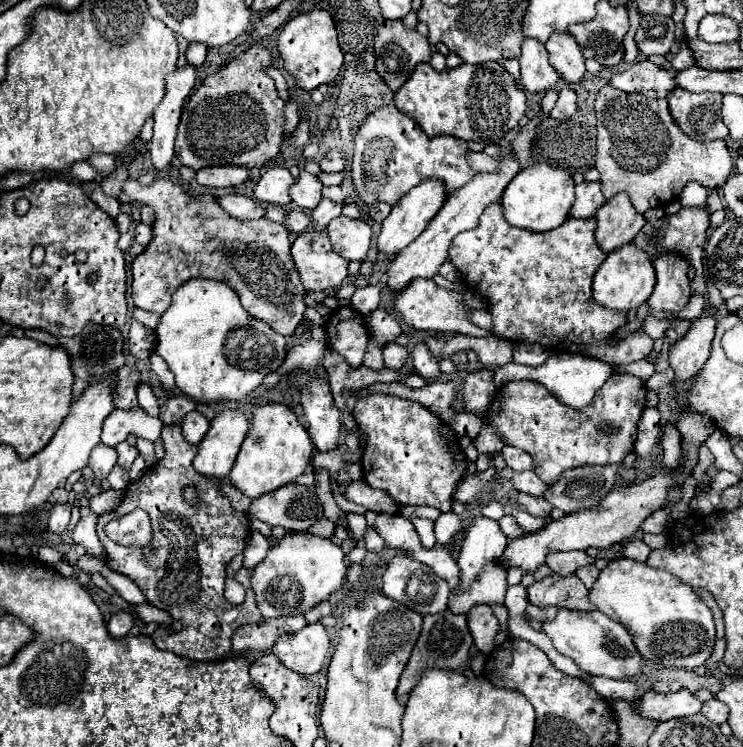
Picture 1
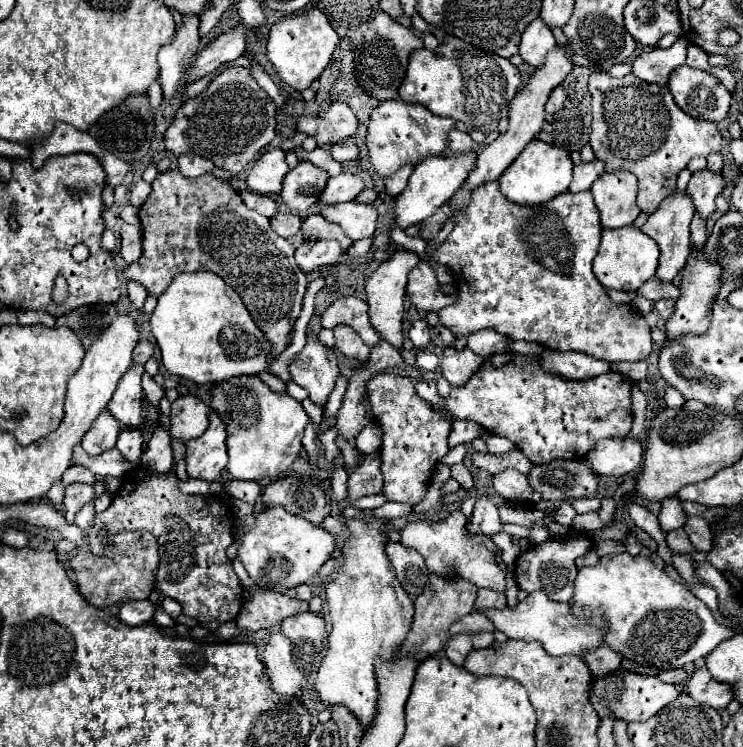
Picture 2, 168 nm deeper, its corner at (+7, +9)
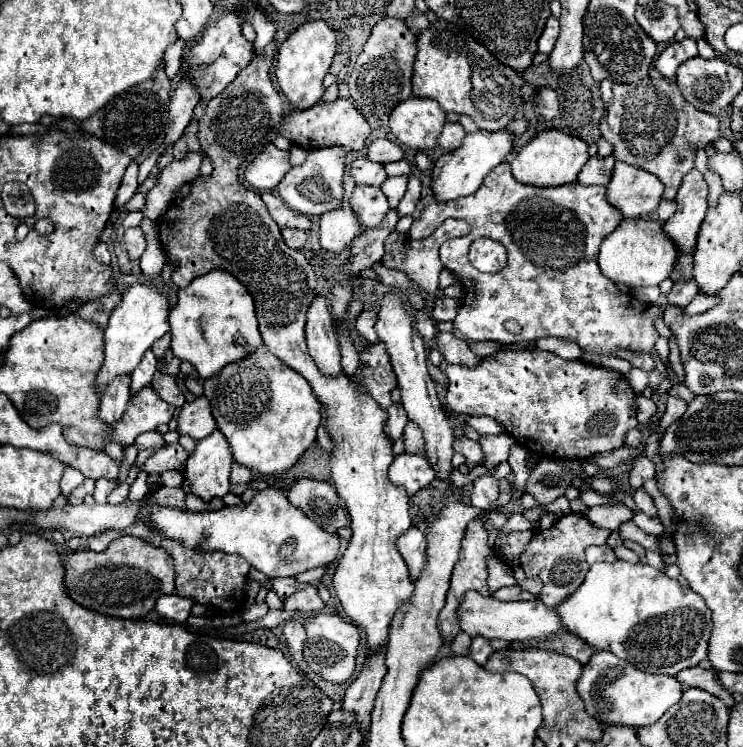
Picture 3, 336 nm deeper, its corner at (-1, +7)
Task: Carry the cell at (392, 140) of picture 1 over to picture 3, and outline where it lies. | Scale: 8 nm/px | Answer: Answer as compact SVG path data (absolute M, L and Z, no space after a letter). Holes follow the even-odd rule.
M410 97L390 115L390 129L398 143L410 149L432 149L446 123L446 113L436 99Z

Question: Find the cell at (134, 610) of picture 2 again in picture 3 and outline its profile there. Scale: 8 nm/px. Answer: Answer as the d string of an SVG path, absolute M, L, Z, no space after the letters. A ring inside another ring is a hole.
M164 595L158 599L156 603L156 613L162 615L168 621L174 623L186 623L186 619L190 617L190 609L192 609L194 601L188 597L180 597L180 595Z

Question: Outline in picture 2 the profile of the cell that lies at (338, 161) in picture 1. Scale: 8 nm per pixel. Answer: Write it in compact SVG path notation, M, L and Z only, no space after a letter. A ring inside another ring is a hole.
M342 139L340 143L332 143L330 155L332 155L332 159L338 161L338 163L340 163L340 161L352 161L352 159L356 159L358 149L356 149L356 145L354 145L352 139Z

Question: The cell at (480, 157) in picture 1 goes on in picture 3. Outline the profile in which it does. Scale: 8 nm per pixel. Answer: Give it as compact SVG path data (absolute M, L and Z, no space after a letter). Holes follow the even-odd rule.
M446 123L440 137L438 137L438 145L444 147L446 151L454 151L462 145L464 135L466 135L466 131L462 129L460 123Z

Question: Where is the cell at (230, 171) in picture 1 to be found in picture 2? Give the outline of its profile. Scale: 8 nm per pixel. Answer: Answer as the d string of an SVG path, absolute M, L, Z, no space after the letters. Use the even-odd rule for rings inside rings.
M188 153L188 155L180 155L178 157L178 169L182 171L184 177L200 177L204 173L210 173L216 169L216 165L200 155Z

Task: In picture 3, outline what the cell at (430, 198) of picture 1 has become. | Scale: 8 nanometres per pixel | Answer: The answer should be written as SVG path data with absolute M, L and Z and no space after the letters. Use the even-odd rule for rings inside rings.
M478 129L474 133L468 133L464 137L464 143L460 145L460 149L444 153L432 169L432 189L436 193L436 199L444 203L444 201L472 195L480 187L480 183L488 175L488 171L494 169L498 163L506 161L512 147L514 147L514 133L510 129L492 131L492 133Z

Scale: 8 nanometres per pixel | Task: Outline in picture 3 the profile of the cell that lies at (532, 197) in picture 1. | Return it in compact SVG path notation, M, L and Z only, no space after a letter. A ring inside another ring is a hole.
M544 129L528 141L520 153L516 153L510 161L512 173L520 183L536 185L536 187L556 187L564 183L574 183L582 165L588 161L588 145L586 141L568 135L558 129Z

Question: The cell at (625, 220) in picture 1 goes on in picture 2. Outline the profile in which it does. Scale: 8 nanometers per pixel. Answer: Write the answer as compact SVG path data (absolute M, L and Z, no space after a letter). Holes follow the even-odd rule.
M628 171L604 173L592 185L590 193L600 211L602 229L616 229L632 225L640 209L636 205L638 181Z

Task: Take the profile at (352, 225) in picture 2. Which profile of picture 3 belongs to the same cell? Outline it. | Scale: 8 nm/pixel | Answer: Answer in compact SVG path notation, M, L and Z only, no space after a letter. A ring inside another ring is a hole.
M356 185L354 193L350 197L352 209L358 213L360 223L364 223L368 229L380 225L384 215L388 213L388 201L386 195L380 191L380 187L372 189L368 185Z

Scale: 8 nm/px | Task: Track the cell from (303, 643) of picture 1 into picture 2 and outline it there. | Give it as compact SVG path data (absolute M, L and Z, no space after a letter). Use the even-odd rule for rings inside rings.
M306 611L294 617L288 617L280 623L282 635L286 635L296 649L310 643L314 647L322 647L326 639L326 623L322 617Z

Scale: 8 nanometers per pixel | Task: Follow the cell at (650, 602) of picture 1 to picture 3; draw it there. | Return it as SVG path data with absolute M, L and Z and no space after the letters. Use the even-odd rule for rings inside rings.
M620 559L614 563L594 563L576 593L556 605L556 613L560 613L560 621L564 621L564 627L580 637L584 643L592 645L594 649L610 649L620 659L632 663L644 673L676 677L676 673L688 667L696 667L702 659L708 657L706 653L712 633L712 617L704 599L690 587L680 585L664 571L650 565L628 563Z

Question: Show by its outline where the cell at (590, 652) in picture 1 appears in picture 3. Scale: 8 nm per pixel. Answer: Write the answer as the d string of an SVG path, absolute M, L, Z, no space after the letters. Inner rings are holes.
M468 591L464 597L462 597L462 603L460 603L460 609L458 609L458 623L460 623L460 629L464 633L468 633L470 637L486 637L486 639L506 639L506 641L526 641L526 639L548 639L552 637L554 633L558 633L558 627L560 627L560 619L558 619L558 613L554 609L548 609L540 599L534 599L534 601L498 601L494 597L484 597L480 593L474 593L474 591Z

